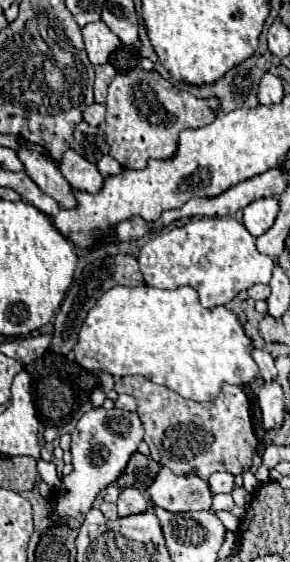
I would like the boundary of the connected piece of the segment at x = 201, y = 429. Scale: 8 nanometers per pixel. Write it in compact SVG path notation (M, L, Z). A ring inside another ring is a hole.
M123 376L115 382L115 392L131 394L137 400L151 458L175 474L197 472L207 480L213 472L231 472L237 476L251 468L257 436L249 416L249 400L239 386L225 384L215 400L193 402L165 386L153 384L145 376Z

